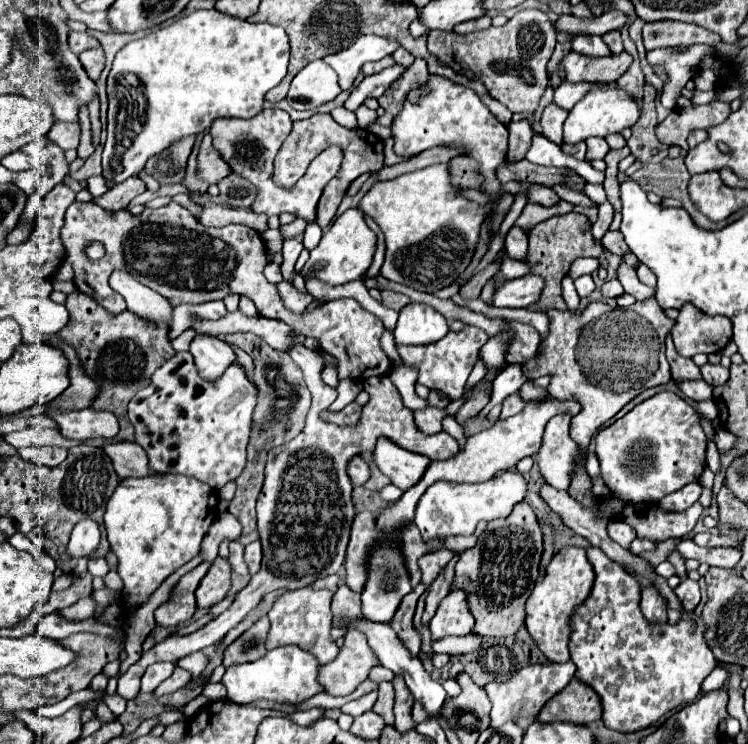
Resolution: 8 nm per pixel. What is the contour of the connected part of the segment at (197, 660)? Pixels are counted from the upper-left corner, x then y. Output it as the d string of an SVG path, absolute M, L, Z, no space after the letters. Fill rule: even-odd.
M193 652L193 654L185 656L185 658L181 658L181 660L177 662L177 666L189 670L193 678L199 678L199 676L203 674L205 666L207 666L207 658L205 658L203 652Z

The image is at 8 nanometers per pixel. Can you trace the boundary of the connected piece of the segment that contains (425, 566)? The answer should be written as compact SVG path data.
M437 550L437 552L429 552L429 554L421 556L421 560L419 560L419 566L421 566L421 572L423 572L421 582L429 588L453 556L455 556L453 550Z

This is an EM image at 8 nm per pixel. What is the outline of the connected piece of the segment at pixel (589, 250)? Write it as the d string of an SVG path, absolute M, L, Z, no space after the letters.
M569 212L563 216L553 216L549 220L537 224L535 228L531 228L529 230L529 256L523 262L529 266L531 274L541 276L545 280L545 288L543 288L539 300L529 304L529 310L549 310L549 308L567 310L567 306L561 298L561 280L563 280L563 276L569 274L571 262L581 258L581 256L599 258L603 252L605 252L603 244L599 244L593 238L591 222L583 214Z

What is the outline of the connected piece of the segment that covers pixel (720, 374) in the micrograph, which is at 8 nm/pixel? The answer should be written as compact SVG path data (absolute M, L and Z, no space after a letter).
M705 364L701 366L701 374L703 374L703 380L709 382L711 386L719 386L719 384L725 384L729 380L729 370L723 368L721 364L715 366L715 364Z

